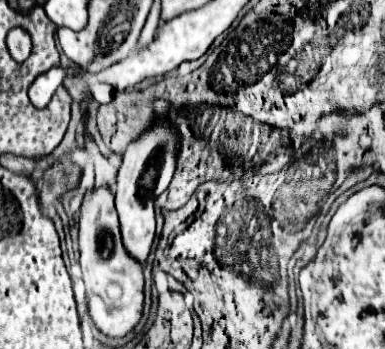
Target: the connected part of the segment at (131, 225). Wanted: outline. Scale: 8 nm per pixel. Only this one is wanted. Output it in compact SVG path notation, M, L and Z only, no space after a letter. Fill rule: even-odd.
M155 104L155 124L149 132L143 134L143 138L131 142L123 154L123 164L117 174L117 194L115 194L115 206L119 212L121 222L121 236L123 246L131 254L131 258L139 260L141 264L149 262L149 256L155 248L155 210L153 204L161 192L167 190L171 176L175 172L175 154L179 150L179 134L173 130L163 114L167 112L167 104Z

